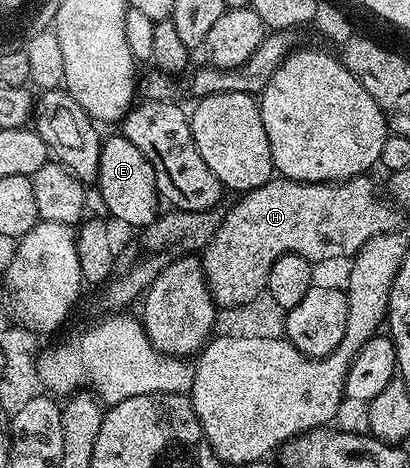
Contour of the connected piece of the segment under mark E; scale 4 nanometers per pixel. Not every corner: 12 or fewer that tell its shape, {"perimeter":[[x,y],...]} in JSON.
{"perimeter":[[124,134],[106,137],[95,189],[134,228],[159,217],[151,160]]}

